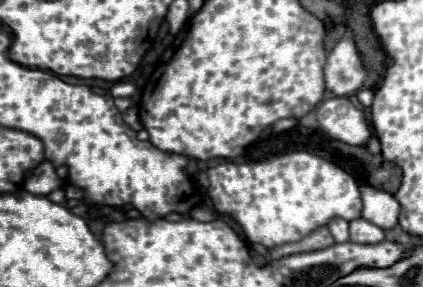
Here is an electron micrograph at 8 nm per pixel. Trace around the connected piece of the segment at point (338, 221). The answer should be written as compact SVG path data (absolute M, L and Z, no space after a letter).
M334 218L328 222L328 230L334 236L334 242L346 242L348 240L348 222L342 218Z

